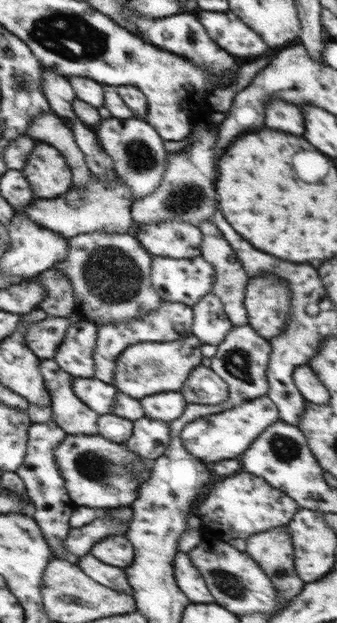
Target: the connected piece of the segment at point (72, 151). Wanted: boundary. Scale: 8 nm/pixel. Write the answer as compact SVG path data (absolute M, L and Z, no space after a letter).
M53 112L48 115L34 117L27 135L38 142L45 142L56 148L67 161L70 171L72 171L73 185L81 187L91 179L91 171L85 162L84 152L75 142L69 122L56 116Z

